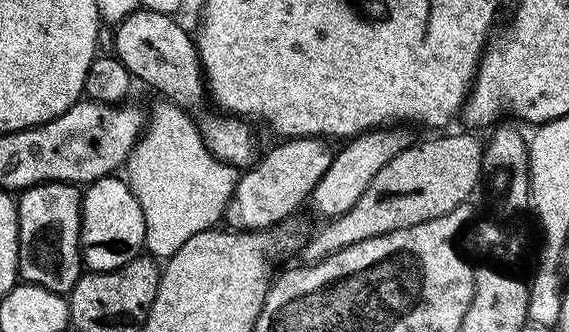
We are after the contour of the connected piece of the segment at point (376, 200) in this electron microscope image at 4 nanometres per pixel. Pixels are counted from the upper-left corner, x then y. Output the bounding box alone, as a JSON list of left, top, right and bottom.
[323,133,484,255]

